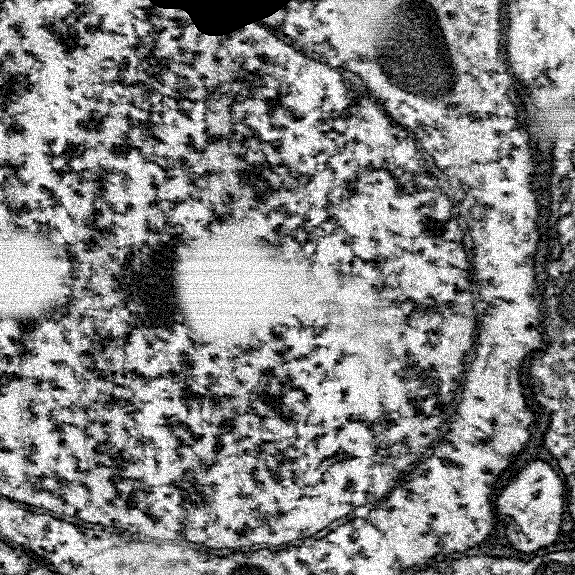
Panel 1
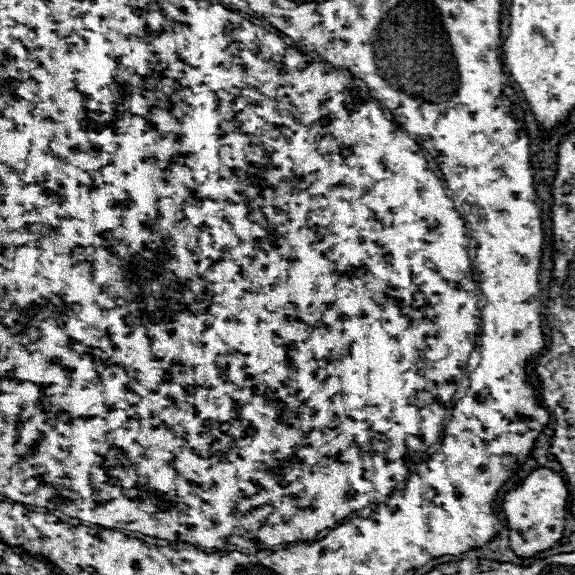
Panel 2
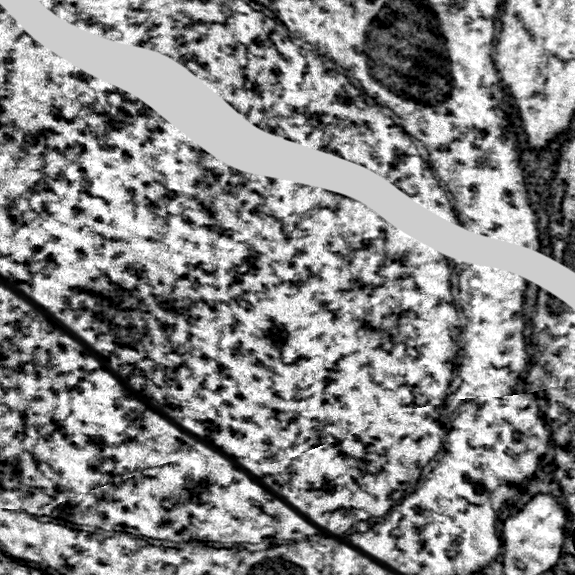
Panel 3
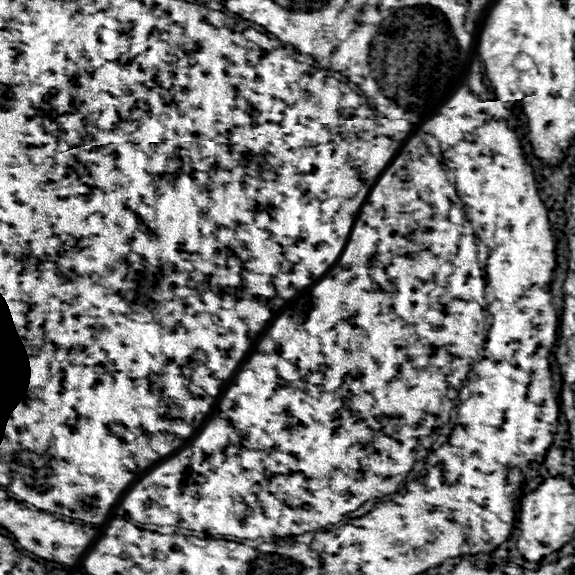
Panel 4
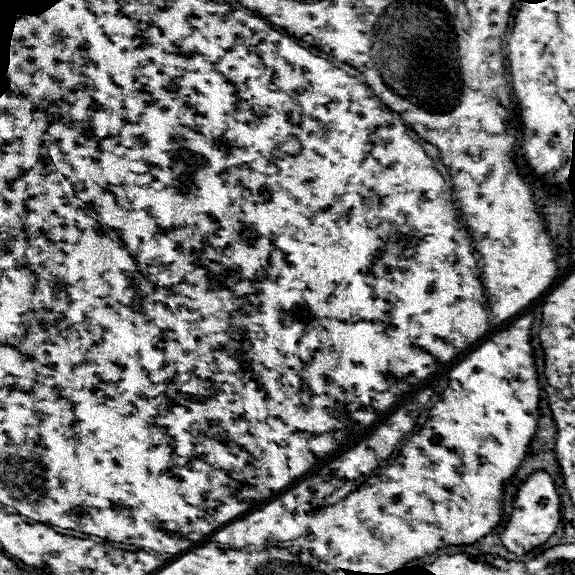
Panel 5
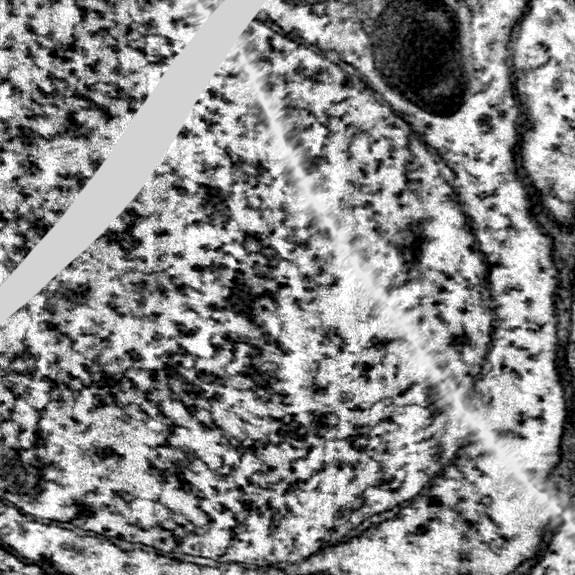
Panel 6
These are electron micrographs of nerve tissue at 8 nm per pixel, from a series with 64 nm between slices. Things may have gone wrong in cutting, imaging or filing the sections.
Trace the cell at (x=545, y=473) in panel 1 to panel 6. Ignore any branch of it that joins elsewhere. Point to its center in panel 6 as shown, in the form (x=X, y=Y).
(x=569, y=552)

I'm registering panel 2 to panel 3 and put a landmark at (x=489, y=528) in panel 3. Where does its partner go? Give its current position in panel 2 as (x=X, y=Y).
(x=494, y=507)

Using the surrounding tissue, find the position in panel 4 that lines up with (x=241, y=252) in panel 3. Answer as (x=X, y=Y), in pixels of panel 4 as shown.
(x=284, y=234)

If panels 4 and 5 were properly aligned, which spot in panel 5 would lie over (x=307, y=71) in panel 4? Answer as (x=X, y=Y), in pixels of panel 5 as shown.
(x=311, y=62)

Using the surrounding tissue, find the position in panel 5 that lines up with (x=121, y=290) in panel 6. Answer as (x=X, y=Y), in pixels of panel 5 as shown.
(x=115, y=288)

